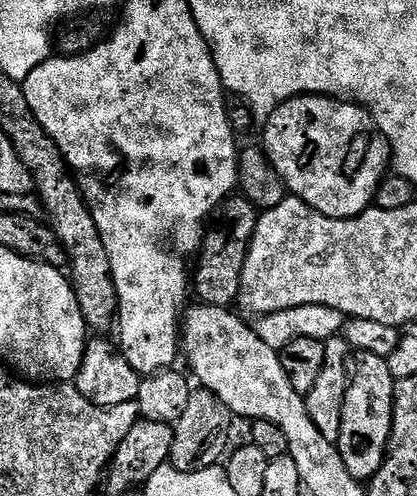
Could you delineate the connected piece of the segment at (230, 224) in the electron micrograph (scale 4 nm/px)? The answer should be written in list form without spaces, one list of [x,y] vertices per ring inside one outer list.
[[[241,194],[227,199],[224,212],[225,208],[226,221],[219,226],[218,232],[207,231],[202,240],[202,251],[196,257],[196,267],[192,272],[193,295],[198,295],[197,299],[201,303],[211,304],[217,308],[230,308],[237,305],[246,255],[256,234],[260,215],[259,209],[255,208],[253,202]]]

